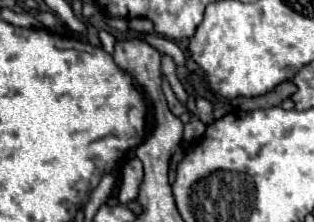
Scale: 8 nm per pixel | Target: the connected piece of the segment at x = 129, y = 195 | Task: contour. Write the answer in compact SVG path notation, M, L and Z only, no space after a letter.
M129 158L121 168L121 190L119 190L121 204L127 204L137 198L141 182L143 182L143 164L137 158Z

